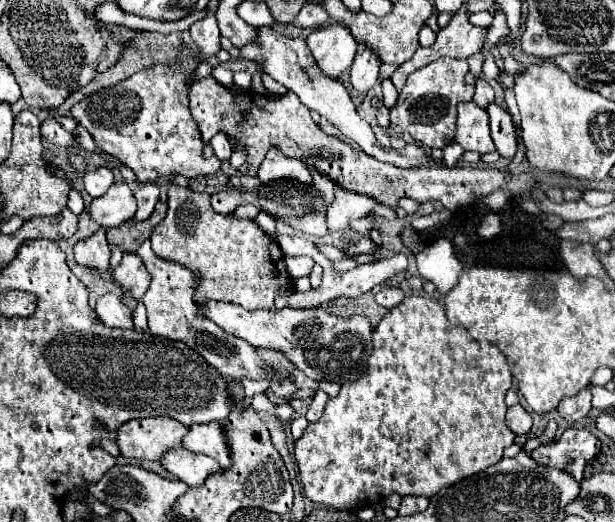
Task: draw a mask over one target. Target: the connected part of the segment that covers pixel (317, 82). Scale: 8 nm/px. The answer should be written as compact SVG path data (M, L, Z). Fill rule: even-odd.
M261 26L261 28L257 28L257 40L253 40L253 44L247 44L247 48L241 48L239 58L247 58L247 60L255 60L255 62L261 60L261 64L265 64L265 68L263 68L265 74L269 74L273 80L283 84L287 90L295 92L307 108L311 108L311 110L319 112L323 118L327 118L343 136L347 136L349 140L359 144L359 148L365 154L369 154L381 162L399 166L399 168L413 168L413 166L421 166L431 160L425 156L423 148L417 148L415 144L407 144L403 150L385 150L383 146L379 146L371 126L357 116L347 88L343 84L339 84L337 80L331 80L319 72L317 64L309 56L309 48L303 38L287 38L283 34L277 34L269 26Z

